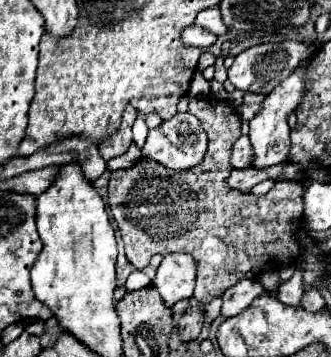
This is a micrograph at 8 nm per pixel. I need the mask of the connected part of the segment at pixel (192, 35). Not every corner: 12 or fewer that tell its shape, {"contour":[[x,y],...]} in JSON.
{"contour":[[201,26],[183,30],[183,42],[209,48],[217,36]]}

